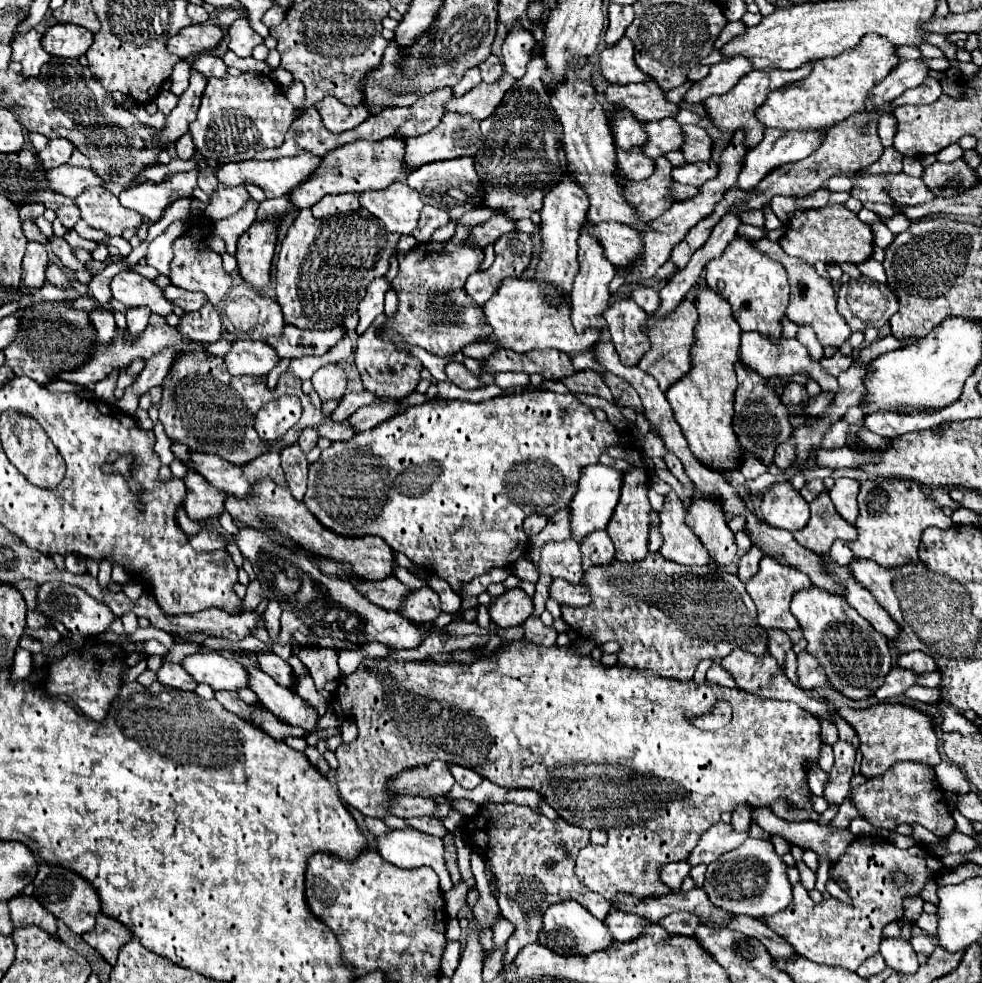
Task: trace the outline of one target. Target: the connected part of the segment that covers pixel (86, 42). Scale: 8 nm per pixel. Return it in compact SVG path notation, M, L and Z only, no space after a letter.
M53 25L41 39L43 49L57 57L81 57L93 43L93 33L79 25Z

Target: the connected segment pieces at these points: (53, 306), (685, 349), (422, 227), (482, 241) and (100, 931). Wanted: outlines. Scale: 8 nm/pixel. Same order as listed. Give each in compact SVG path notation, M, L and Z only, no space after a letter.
M37 301L19 307L19 331L13 343L9 343L5 353L5 363L11 367L13 375L27 375L41 385L57 381L61 371L73 371L85 365L93 347L97 343L93 321L87 311L75 309L65 301Z
M683 301L683 303L677 305L677 309L671 315L665 315L665 317L659 317L659 319L649 317L645 327L643 327L651 348L643 355L643 359L639 361L637 367L643 369L645 373L653 375L663 393L691 369L689 351L691 351L691 343L693 343L695 323L697 323L695 303L693 301Z
M427 205L423 211L421 211L421 217L419 217L419 223L413 231L413 237L417 241L429 241L431 233L441 227L441 225L447 225L449 223L449 213L447 211L441 211L437 207L431 207Z
M495 215L491 217L489 221L477 225L475 229L471 229L471 235L469 235L469 241L473 243L473 247L481 247L485 249L487 245L495 243L501 235L513 231L513 223L509 223L509 219L505 219L503 215Z
M99 913L97 915L97 925L81 935L93 949L97 949L109 965L115 965L119 949L131 939L131 931L119 923L117 919L109 919L107 915Z

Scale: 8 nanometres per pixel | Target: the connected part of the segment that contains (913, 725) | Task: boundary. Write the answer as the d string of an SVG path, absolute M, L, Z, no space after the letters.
M877 703L867 709L841 707L837 713L855 729L859 737L859 751L863 753L861 775L865 775L867 779L883 775L897 761L915 761L927 765L937 765L941 761L933 723L917 709L911 709L907 705Z

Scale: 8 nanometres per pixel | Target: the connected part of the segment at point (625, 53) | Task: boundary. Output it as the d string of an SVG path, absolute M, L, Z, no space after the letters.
M627 37L601 51L599 75L605 81L617 85L649 81L649 77L643 71L637 71L637 65L633 63L633 43Z

